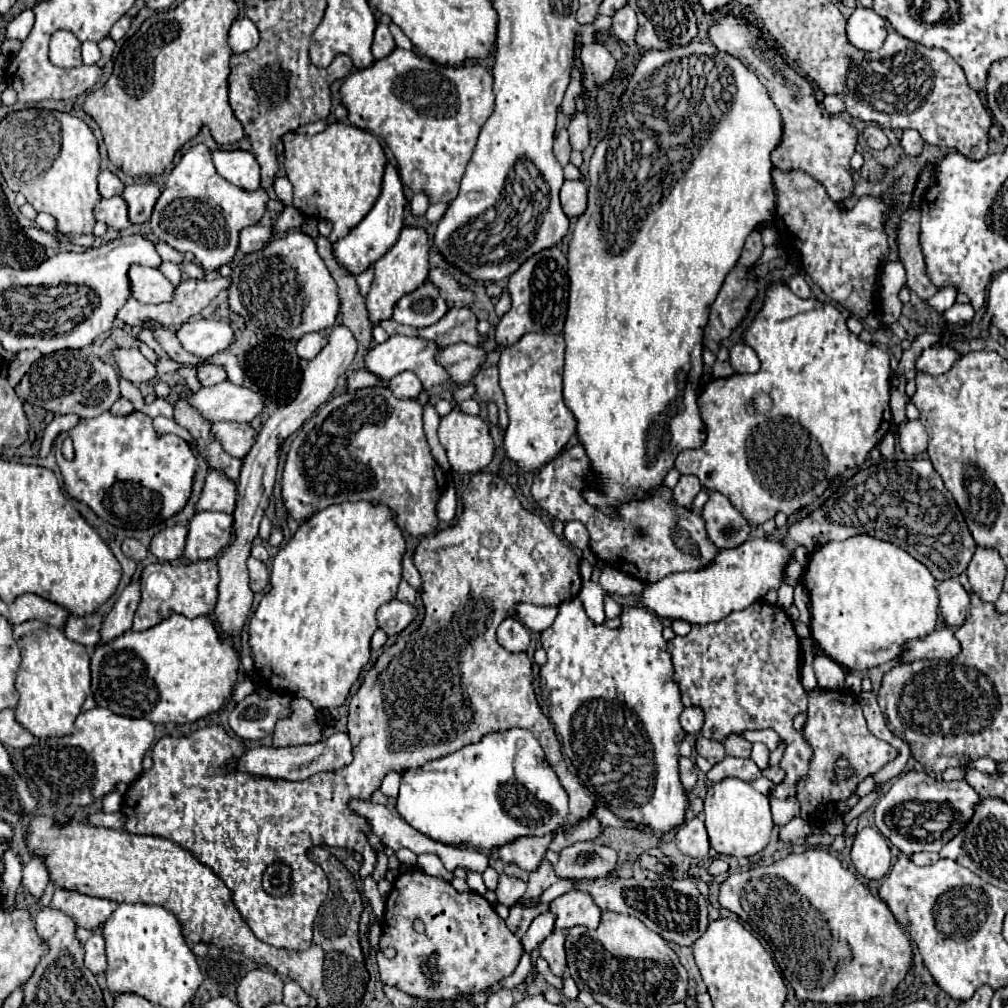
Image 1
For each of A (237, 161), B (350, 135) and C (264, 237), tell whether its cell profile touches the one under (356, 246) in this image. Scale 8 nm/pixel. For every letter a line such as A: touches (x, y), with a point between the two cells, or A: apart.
A: apart
B: touches (369, 210)
C: apart

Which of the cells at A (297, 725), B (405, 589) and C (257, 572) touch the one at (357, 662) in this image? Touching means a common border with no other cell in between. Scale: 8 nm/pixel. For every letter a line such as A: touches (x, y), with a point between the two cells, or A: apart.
A: touches (307, 701)
B: touches (397, 588)
C: touches (269, 579)

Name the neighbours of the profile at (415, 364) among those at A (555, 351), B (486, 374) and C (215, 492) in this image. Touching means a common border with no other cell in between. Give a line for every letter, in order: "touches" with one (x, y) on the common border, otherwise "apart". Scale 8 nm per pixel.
A: apart
B: apart
C: apart

